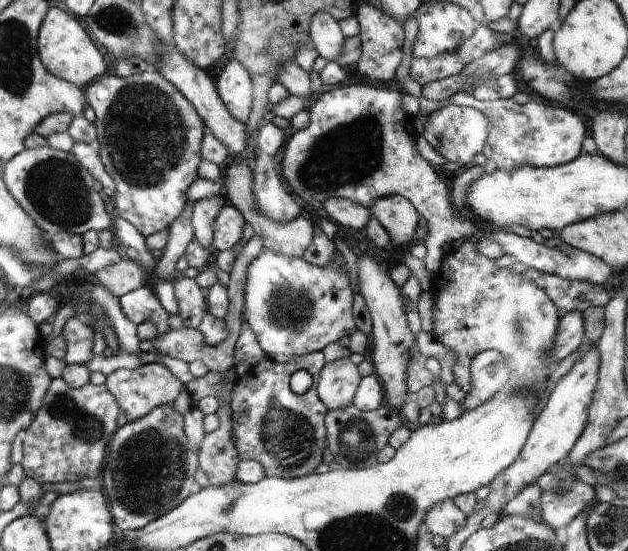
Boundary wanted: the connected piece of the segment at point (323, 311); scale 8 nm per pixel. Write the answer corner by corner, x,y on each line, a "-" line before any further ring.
265,250
261,253
260,257
257,257
248,270
247,284
245,287
246,293
244,296
244,319
247,324
252,327
253,334
259,339
260,346
263,347
266,357
272,358
276,355
288,355
291,357
305,356
306,354
315,354
316,352
323,352
324,348
331,343
337,342
345,337
350,337
353,333
356,333
356,321
355,315
352,313
352,309
355,307
353,293
350,289
349,275
345,270
344,261
341,265
333,265
325,267
318,267
312,265
311,262
307,262
303,257
290,257
282,254
275,254
273,251

